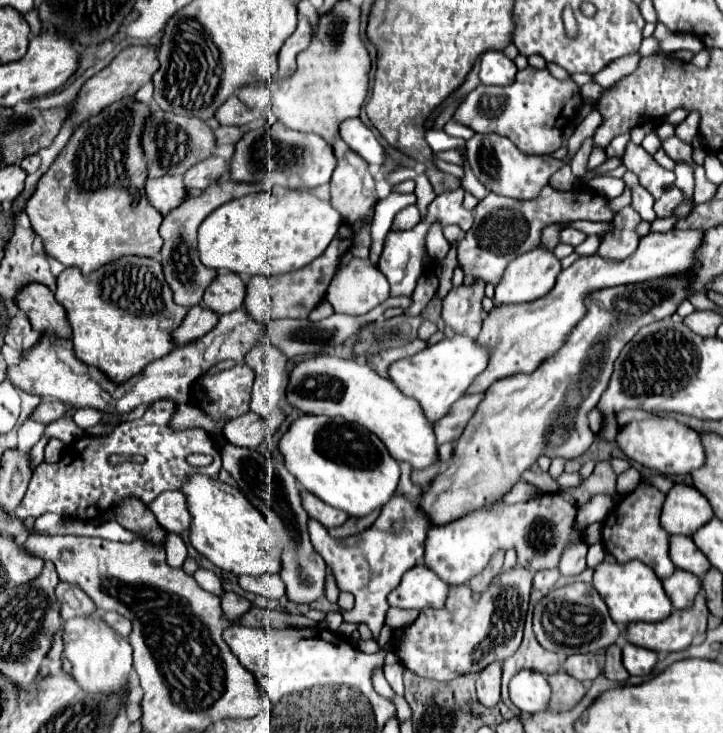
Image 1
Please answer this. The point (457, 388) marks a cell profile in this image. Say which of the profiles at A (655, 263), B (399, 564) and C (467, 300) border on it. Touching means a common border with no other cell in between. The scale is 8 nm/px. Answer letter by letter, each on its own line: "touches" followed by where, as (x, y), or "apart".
A: touches (487, 362)
B: apart
C: touches (456, 332)

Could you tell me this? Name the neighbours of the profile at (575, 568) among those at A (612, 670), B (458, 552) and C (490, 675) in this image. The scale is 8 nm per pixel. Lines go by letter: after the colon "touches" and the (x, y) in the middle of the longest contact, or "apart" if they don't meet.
A: apart
B: touches (563, 553)
C: apart

